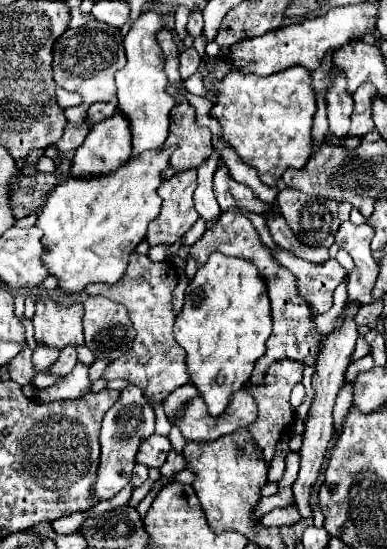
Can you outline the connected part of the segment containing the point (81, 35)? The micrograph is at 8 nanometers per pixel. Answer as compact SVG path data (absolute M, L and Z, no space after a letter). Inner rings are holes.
M96 19L88 21L82 29L66 29L54 43L52 49L52 71L56 85L64 87L66 91L76 91L82 95L82 105L72 107L66 111L70 123L80 123L84 117L84 109L96 101L112 101L116 97L114 73L124 67L124 47L120 31L110 33L100 25Z

